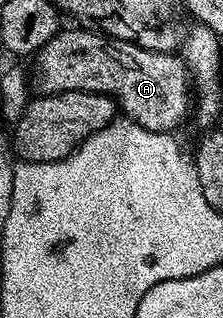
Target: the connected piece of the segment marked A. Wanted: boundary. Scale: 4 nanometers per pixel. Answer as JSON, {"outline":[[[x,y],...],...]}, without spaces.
{"outline":[[[61,30],[35,56],[34,79],[40,82],[41,92],[89,91],[110,95],[127,118],[151,131],[175,132],[187,115],[189,118],[194,87],[179,54],[163,55],[121,39],[110,39],[98,31],[75,30]]]}

